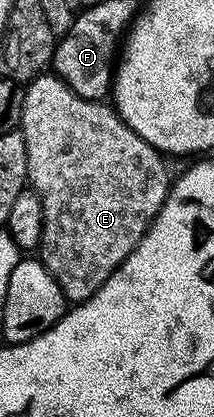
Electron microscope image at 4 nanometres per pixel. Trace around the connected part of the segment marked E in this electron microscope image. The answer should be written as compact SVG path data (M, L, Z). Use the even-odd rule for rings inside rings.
M52 71L40 73L24 86L24 90L23 115L19 131L23 135L27 147L27 171L29 172L27 181L43 203L43 239L39 250L39 260L47 267L47 271L51 271L55 283L59 283L66 302L80 303L91 295L95 295L95 291L99 291L99 287L103 287L103 283L107 283L109 276L120 267L127 259L127 255L131 255L131 251L135 251L137 244L144 239L146 231L159 215L159 211L167 199L171 176L169 177L169 169L165 166L166 158L158 153L155 147L148 145L142 137L135 135L135 131L131 131L131 127L127 127L127 123L117 114L117 110L112 104L105 101L88 101L75 95L75 91L71 91L67 82Z

